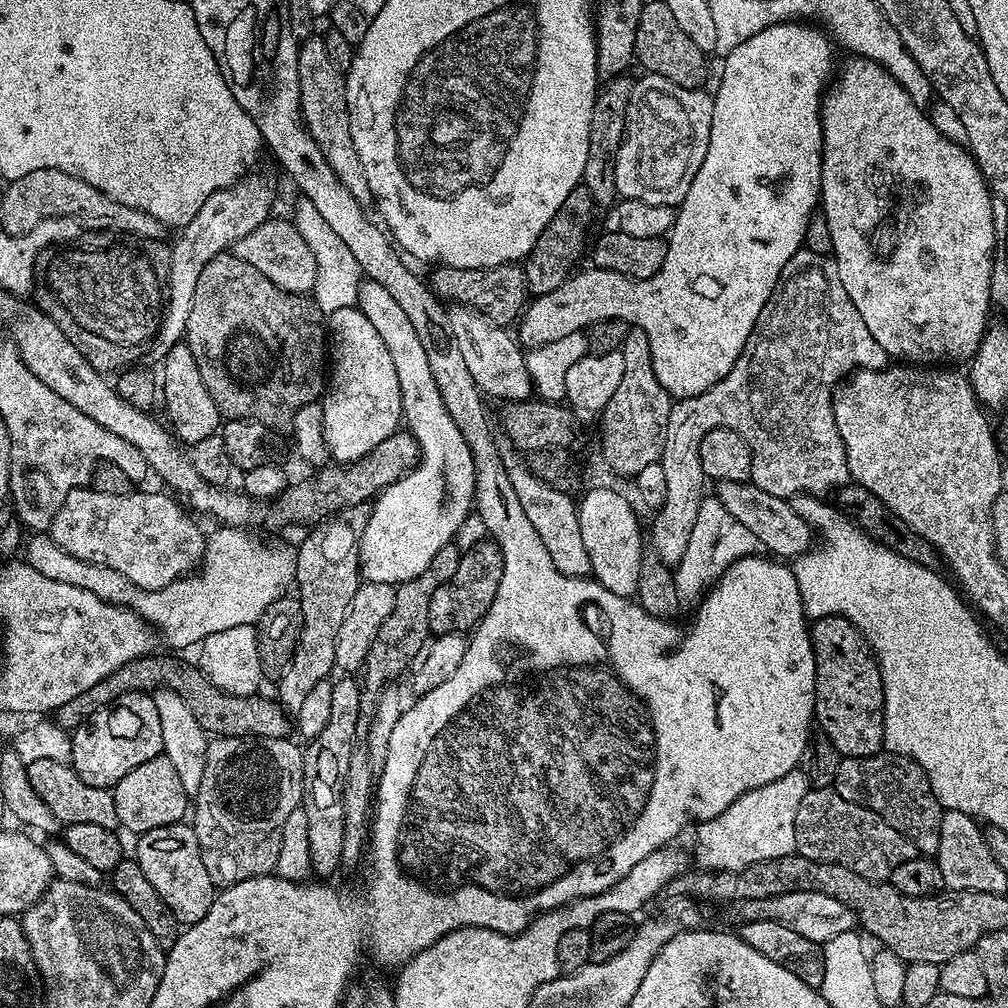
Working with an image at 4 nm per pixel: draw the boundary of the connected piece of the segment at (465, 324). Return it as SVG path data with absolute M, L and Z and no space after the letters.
M459 302L448 308L448 321L454 342L458 342L458 351L462 353L462 359L470 370L470 378L474 378L485 397L497 396L503 402L515 402L533 395L534 385L532 375L528 373L525 349L513 333L512 336L508 333L507 327L497 324L476 308Z

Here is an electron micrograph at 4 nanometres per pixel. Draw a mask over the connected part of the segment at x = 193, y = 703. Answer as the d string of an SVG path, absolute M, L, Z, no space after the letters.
M168 654L156 661L155 655L143 656L132 662L124 663L113 674L107 676L95 686L90 686L83 694L78 694L57 708L54 713L55 723L67 731L75 731L86 717L112 704L124 693L152 692L157 686L168 687L181 694L190 710L194 710L194 718L204 727L204 731L217 736L265 736L266 738L285 738L293 731L294 724L289 713L281 708L275 699L267 700L263 694L255 696L231 696L229 692L218 690L200 671L199 667L178 658L176 654Z

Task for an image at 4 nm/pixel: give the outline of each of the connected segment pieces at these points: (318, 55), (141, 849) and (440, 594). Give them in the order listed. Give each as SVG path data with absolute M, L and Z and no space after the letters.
M313 34L299 45L298 54L298 94L300 95L300 117L307 126L308 133L314 138L318 150L334 171L335 177L346 190L365 208L371 207L375 196L370 190L366 172L362 170L362 160L354 147L353 134L350 132L350 110L346 102L345 73L330 62L326 46L319 35Z
M181 822L170 826L158 826L158 830L139 833L134 859L142 866L150 886L158 890L162 902L170 906L174 918L182 926L196 924L206 918L210 906L216 901L218 885L210 878L206 865L202 862L202 850L198 834L191 823Z
M485 542L476 544L469 552L465 551L458 562L458 570L430 598L429 633L445 636L451 632L468 634L475 629L481 618L490 610L498 582L502 578L502 554L498 545Z

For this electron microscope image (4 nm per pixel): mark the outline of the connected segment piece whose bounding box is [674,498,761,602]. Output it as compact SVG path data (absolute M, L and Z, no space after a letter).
M704 498L698 506L697 521L690 533L686 554L674 568L678 598L682 602L699 601L730 565L760 551L758 534L753 534L749 528L742 526L742 522L738 522L738 518L733 518L720 500Z

